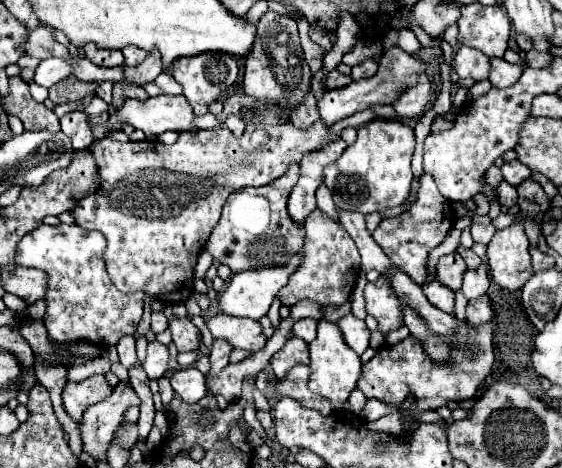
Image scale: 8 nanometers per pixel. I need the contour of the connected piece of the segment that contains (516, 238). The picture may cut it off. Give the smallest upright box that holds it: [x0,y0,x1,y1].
[488,224,534,292]

